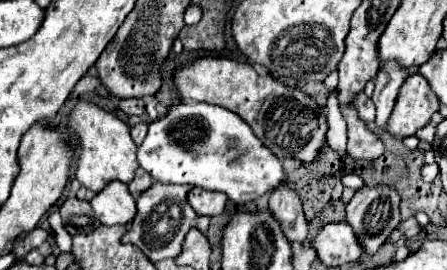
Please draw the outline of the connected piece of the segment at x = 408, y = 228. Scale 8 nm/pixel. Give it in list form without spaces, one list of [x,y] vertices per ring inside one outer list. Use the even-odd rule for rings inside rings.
[[[410,217],[410,219],[402,221],[402,223],[392,231],[390,239],[396,243],[396,241],[400,241],[400,239],[410,239],[410,237],[414,237],[414,235],[418,235],[420,231],[422,231],[422,227],[418,225],[418,221],[416,221],[414,217]]]

